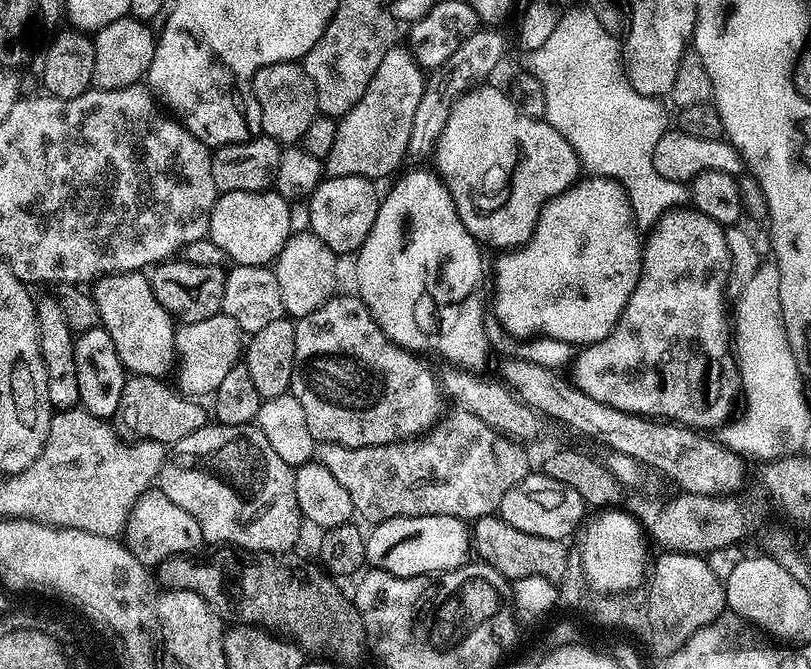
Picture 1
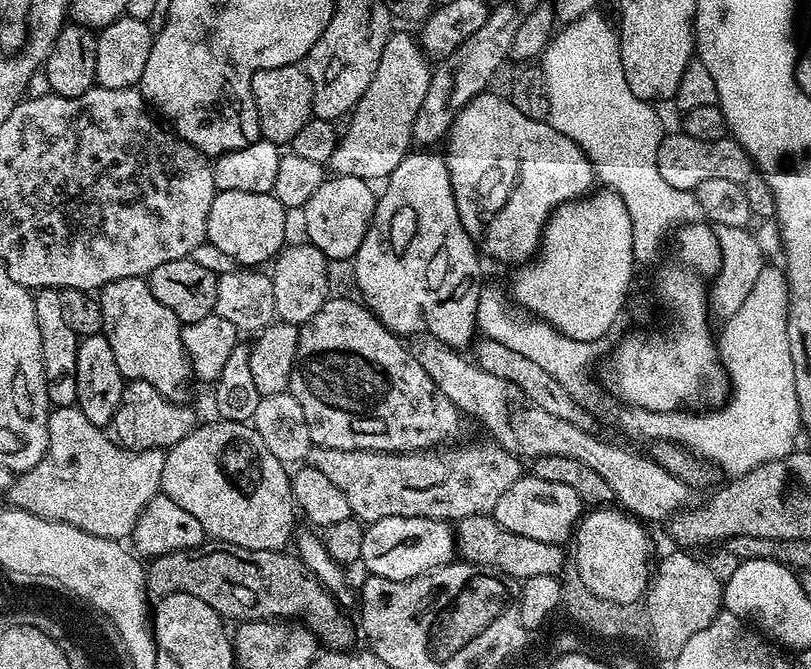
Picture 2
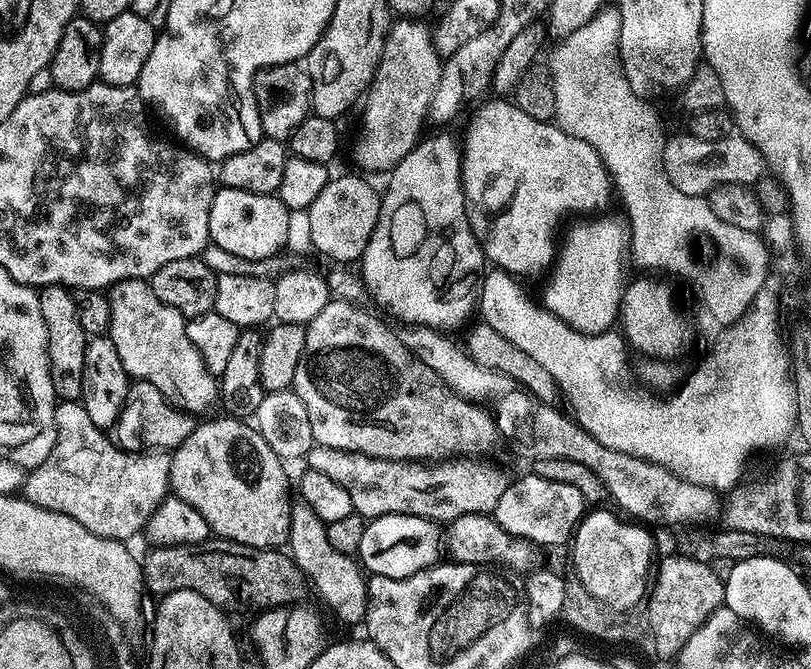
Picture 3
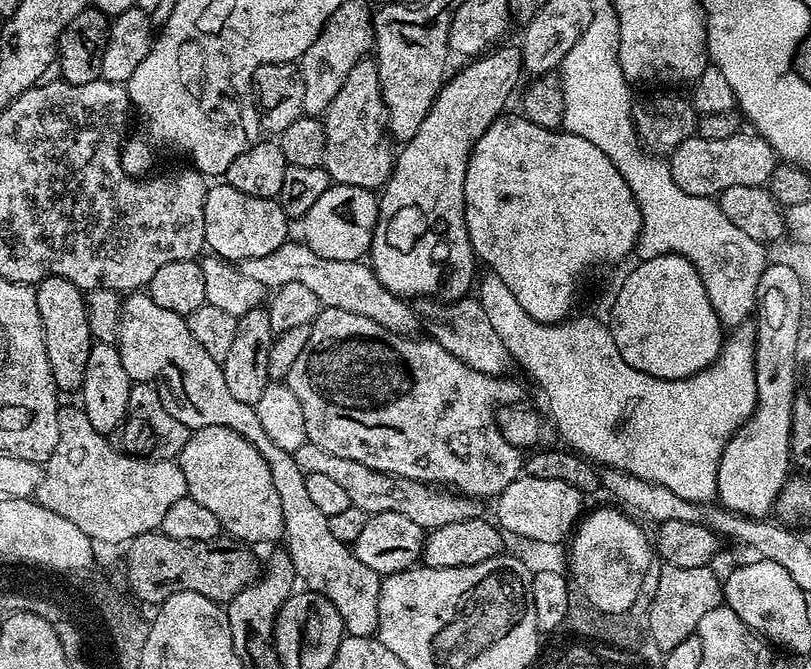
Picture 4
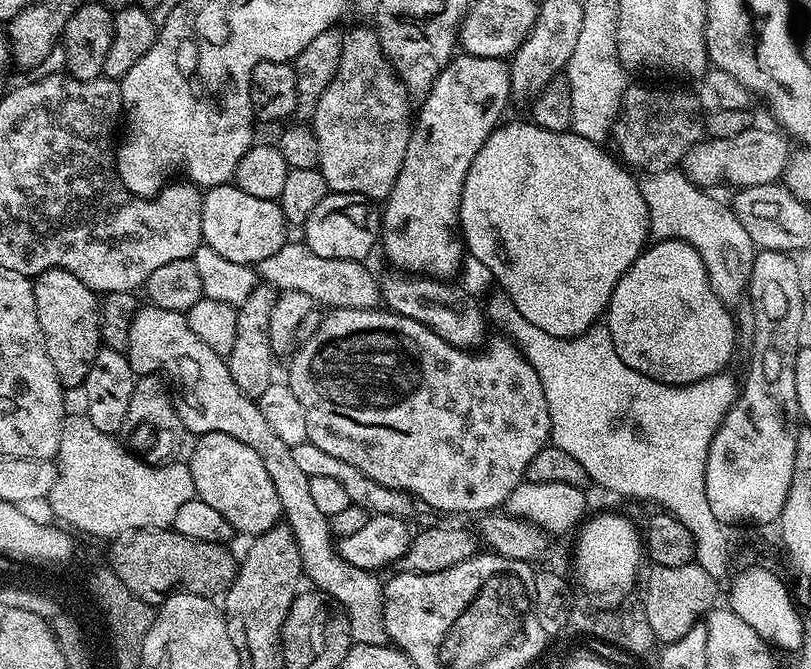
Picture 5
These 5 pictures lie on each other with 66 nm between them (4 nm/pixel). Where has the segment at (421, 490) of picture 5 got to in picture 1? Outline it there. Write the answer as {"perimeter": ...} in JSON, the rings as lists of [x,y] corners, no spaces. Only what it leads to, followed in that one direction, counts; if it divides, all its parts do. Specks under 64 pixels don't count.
{"perimeter":[[[333,295],[314,314],[306,314],[295,321],[294,374],[291,393],[306,413],[306,426],[318,442],[341,444],[347,448],[392,444],[426,432],[442,414],[440,409],[441,385],[436,385],[432,372],[421,357],[400,348],[374,322],[370,310],[359,295]]]}

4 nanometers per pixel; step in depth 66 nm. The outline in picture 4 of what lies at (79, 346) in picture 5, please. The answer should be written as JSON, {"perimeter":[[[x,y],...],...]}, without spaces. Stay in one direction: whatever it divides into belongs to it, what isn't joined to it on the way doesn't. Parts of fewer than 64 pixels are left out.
{"perimeter":[[[51,276],[35,285],[38,314],[42,318],[42,330],[46,342],[46,358],[50,358],[50,370],[61,393],[79,393],[86,378],[86,361],[94,343],[90,334],[85,293],[74,282],[61,276]]]}

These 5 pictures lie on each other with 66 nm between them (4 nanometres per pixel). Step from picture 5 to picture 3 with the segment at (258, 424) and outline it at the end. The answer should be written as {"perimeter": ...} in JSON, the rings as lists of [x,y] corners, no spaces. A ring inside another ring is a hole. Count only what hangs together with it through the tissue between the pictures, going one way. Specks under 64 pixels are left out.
{"perimeter":[[[123,280],[107,289],[110,302],[110,326],[107,337],[114,342],[114,350],[118,350],[118,358],[122,358],[122,366],[129,377],[150,382],[150,386],[158,386],[158,390],[170,401],[179,412],[187,412],[200,418],[218,404],[218,380],[206,368],[202,354],[194,350],[194,342],[190,342],[190,334],[186,334],[188,320],[174,306],[166,306],[158,294],[154,294],[148,280]],[[293,503],[290,510],[290,538],[286,545],[292,560],[300,568],[305,581],[324,599],[323,607],[333,612],[344,624],[356,624],[368,614],[368,581],[363,567],[352,556],[330,546],[328,525],[310,506]]]}

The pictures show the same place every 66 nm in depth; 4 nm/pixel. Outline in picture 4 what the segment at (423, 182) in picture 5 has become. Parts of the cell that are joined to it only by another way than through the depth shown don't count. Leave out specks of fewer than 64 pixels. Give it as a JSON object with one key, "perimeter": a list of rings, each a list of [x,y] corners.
{"perimeter":[[[519,47],[499,48],[465,63],[468,65],[461,72],[453,71],[445,79],[444,87],[436,95],[436,101],[432,103],[422,126],[418,126],[418,134],[406,141],[401,152],[399,149],[392,175],[379,193],[380,209],[370,249],[370,265],[382,286],[395,296],[451,302],[465,299],[471,288],[473,291],[478,276],[478,261],[464,217],[468,160],[480,135],[507,109],[504,107],[508,104],[508,95],[515,90],[524,66]]]}

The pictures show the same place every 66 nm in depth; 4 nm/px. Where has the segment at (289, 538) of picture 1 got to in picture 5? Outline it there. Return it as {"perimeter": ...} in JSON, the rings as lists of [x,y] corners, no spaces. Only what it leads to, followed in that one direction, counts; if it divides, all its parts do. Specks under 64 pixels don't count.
{"perimeter":[[[206,434],[196,436],[196,445],[192,448],[192,457],[186,460],[190,470],[190,478],[194,478],[194,490],[196,496],[206,506],[218,510],[226,522],[237,532],[245,532],[248,538],[261,536],[266,530],[270,530],[275,524],[281,523],[282,513],[278,502],[278,493],[274,490],[274,482],[270,482],[270,474],[266,474],[266,466],[262,466],[262,458],[246,446],[246,442],[238,442],[238,438],[230,438],[230,434]]]}

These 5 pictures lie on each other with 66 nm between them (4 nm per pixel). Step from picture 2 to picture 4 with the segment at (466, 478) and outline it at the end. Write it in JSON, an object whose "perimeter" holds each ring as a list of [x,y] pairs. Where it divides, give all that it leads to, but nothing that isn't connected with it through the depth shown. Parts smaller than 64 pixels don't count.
{"perimeter":[[[303,444],[292,453],[292,457],[294,462],[298,462],[298,470],[302,470],[305,476],[323,474],[330,477],[335,484],[340,484],[340,487],[346,489],[353,508],[360,508],[369,514],[378,512],[403,514],[404,517],[410,518],[410,522],[418,522],[418,526],[425,530],[450,526],[450,522],[474,520],[481,515],[479,499],[453,494],[448,490],[434,490],[433,485],[410,478],[387,476],[384,472],[362,466],[362,462],[350,462],[350,458],[338,458],[338,454],[322,450],[322,446]]]}

